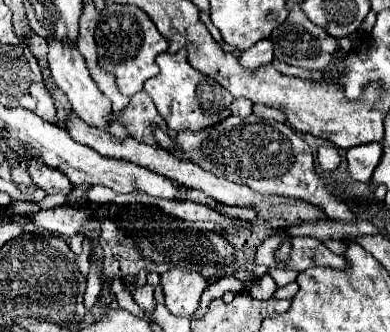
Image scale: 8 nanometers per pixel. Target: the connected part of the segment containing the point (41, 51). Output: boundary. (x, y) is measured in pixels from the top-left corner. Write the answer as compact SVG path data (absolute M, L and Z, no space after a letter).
M33 31L29 33L29 40L25 42L25 44L29 47L40 68L43 70L43 67L47 65L47 54L48 54L48 44L42 37L39 37Z

